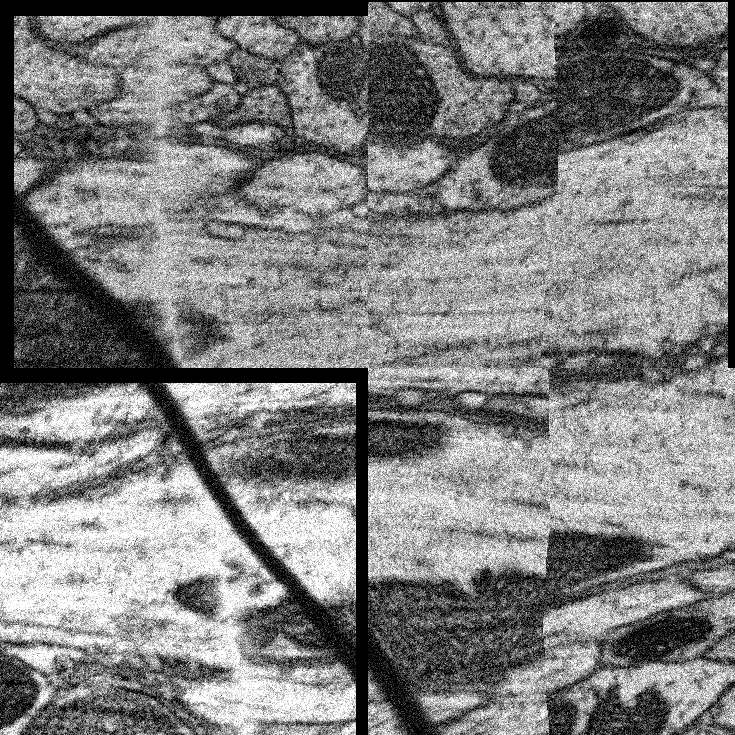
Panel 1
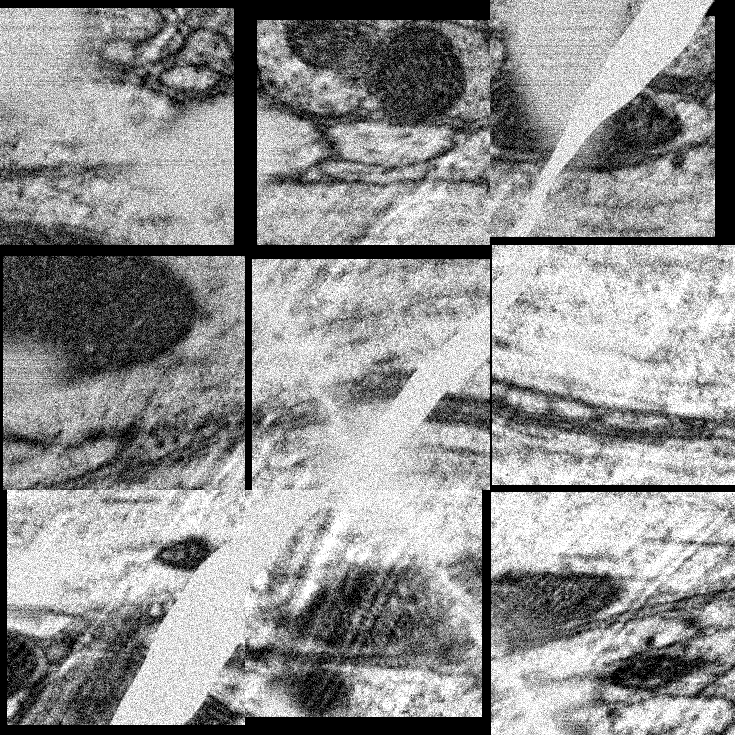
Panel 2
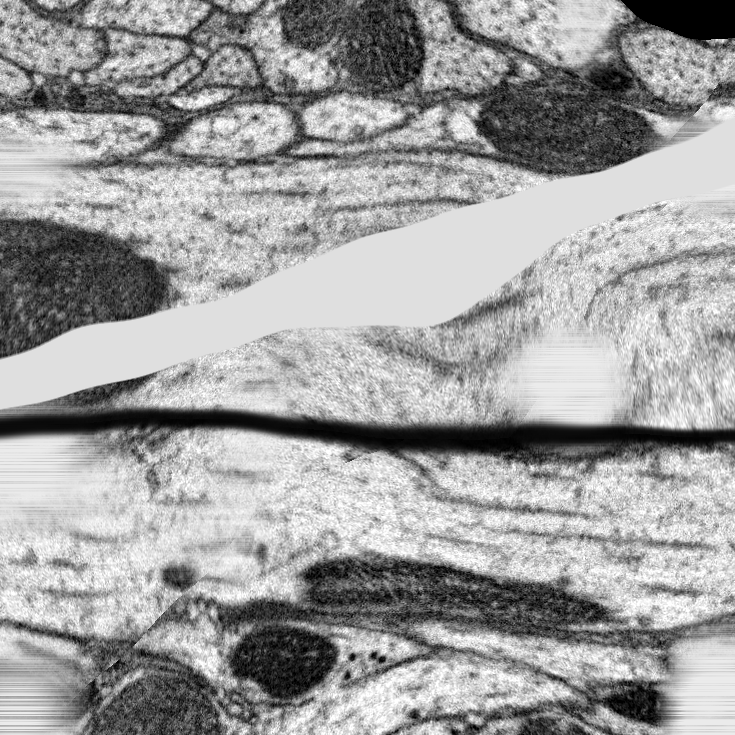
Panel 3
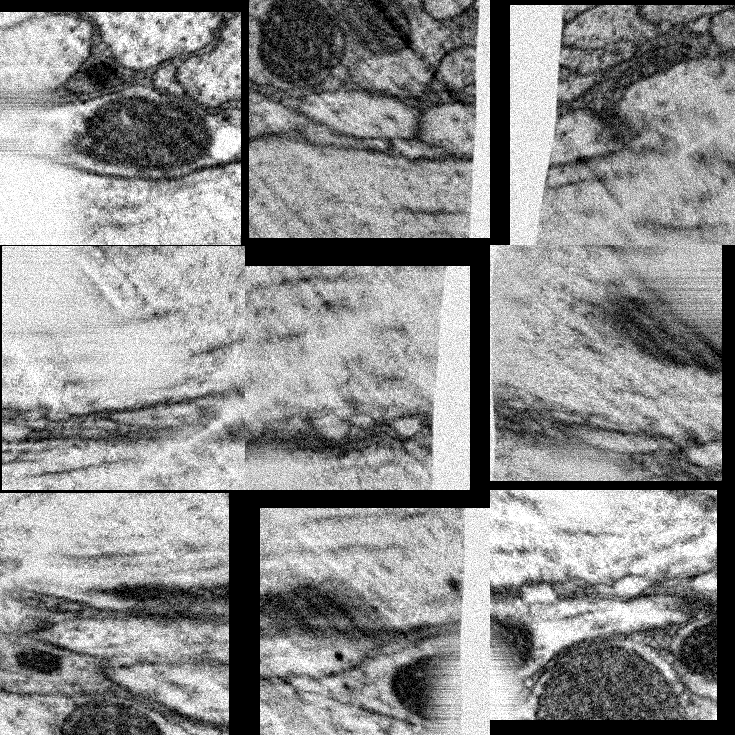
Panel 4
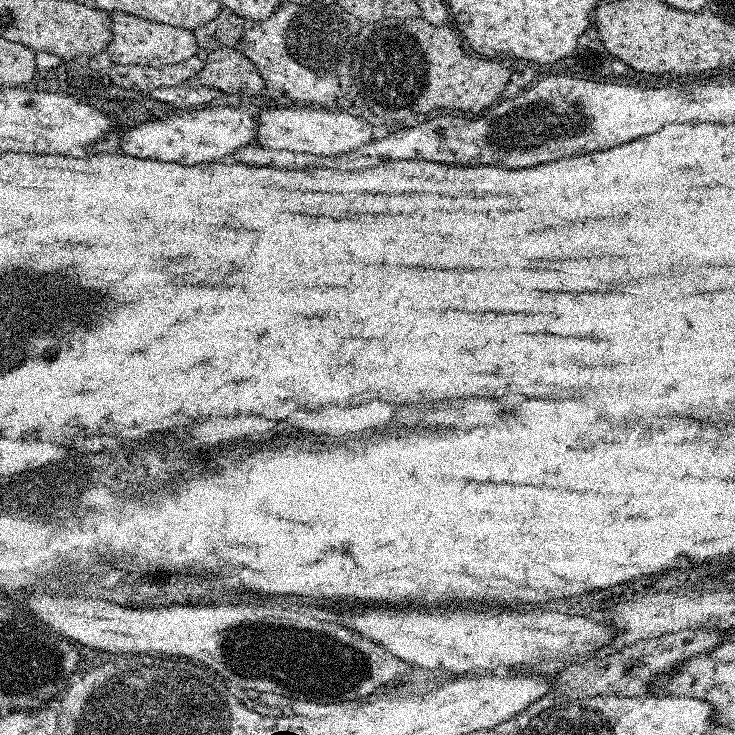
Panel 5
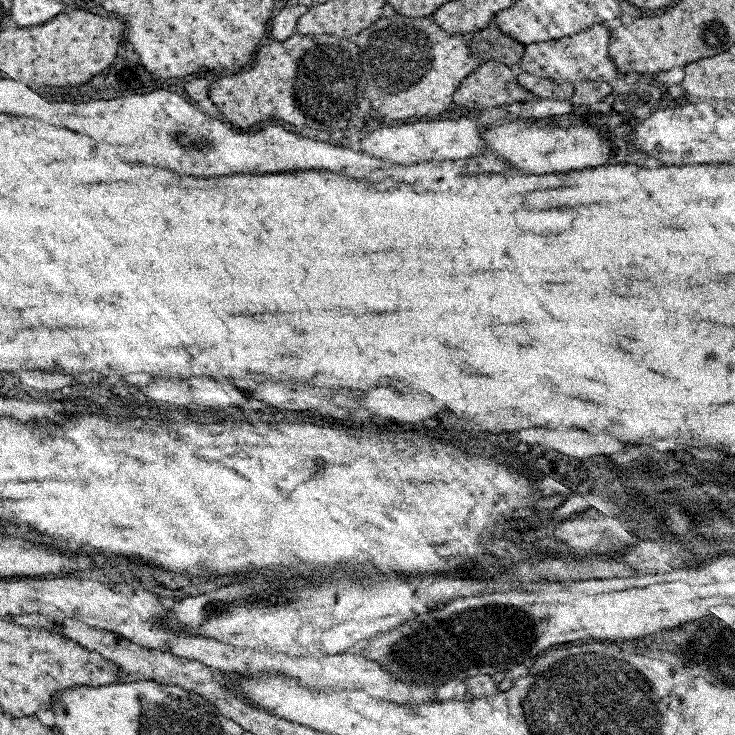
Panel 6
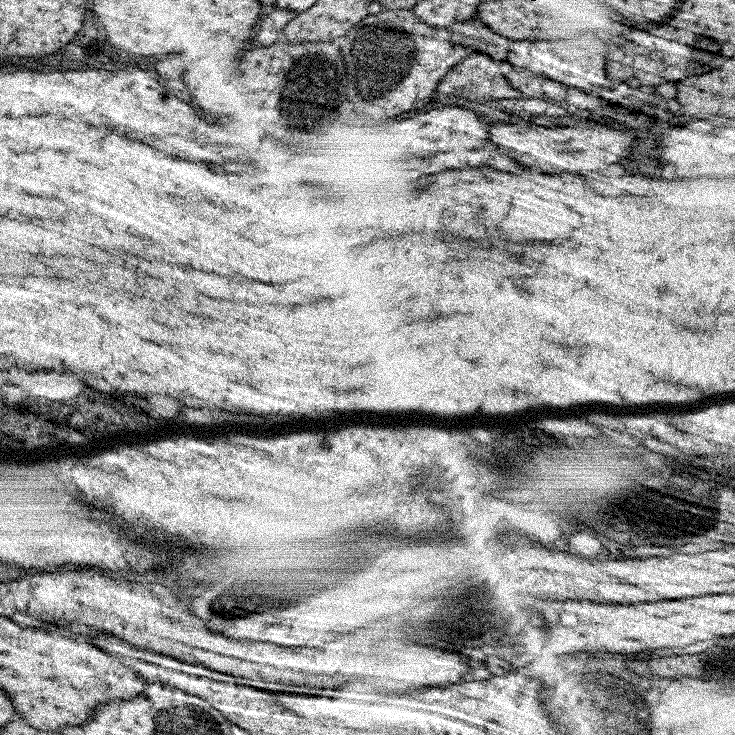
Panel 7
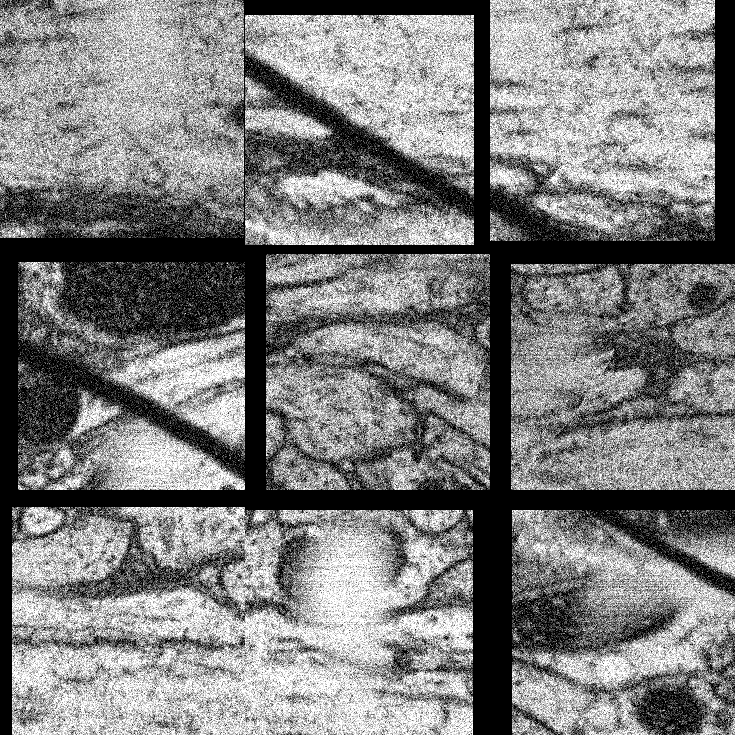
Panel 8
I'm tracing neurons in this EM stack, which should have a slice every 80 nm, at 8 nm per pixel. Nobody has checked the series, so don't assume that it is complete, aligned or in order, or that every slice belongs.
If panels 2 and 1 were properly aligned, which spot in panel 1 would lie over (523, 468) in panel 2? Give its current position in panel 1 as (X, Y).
(472, 470)

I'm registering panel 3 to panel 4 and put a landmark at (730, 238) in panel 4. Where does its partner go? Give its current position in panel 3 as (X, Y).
(43, 199)

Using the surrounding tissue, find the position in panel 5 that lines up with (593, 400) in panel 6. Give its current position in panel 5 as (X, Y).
(170, 392)

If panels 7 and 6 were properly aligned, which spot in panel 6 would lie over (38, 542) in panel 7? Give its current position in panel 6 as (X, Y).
(25, 559)

